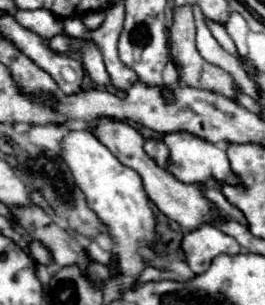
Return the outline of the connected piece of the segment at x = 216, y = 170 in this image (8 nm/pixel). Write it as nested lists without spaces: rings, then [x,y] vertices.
[[[174,131],[174,133],[166,133],[164,135],[164,143],[170,149],[170,163],[168,163],[168,171],[178,177],[182,183],[188,185],[208,185],[212,181],[212,185],[242,185],[242,181],[238,179],[236,173],[232,173],[230,163],[228,163],[228,155],[222,147],[192,135],[188,131]]]

